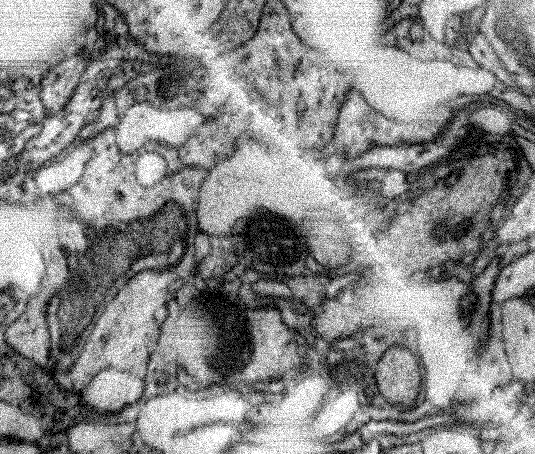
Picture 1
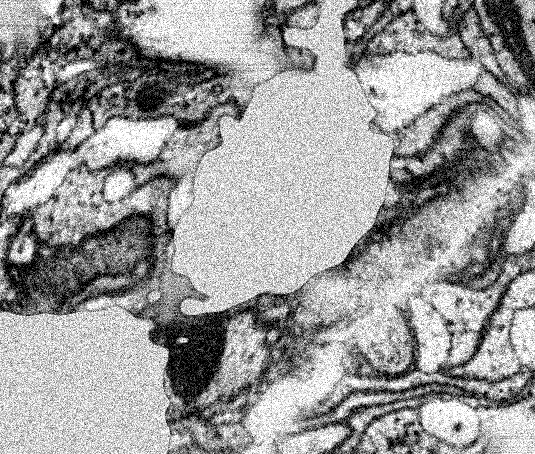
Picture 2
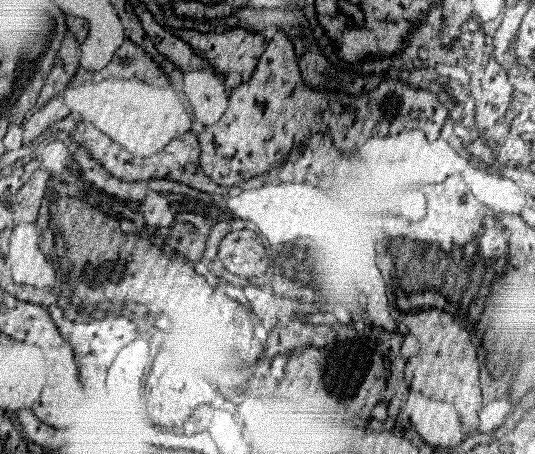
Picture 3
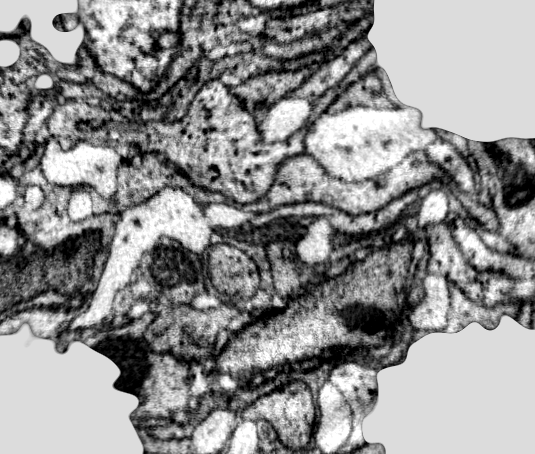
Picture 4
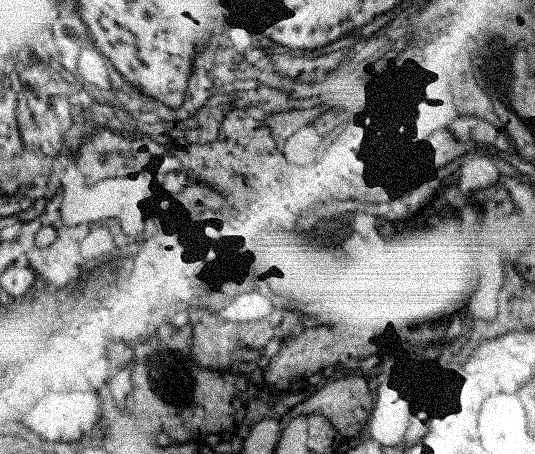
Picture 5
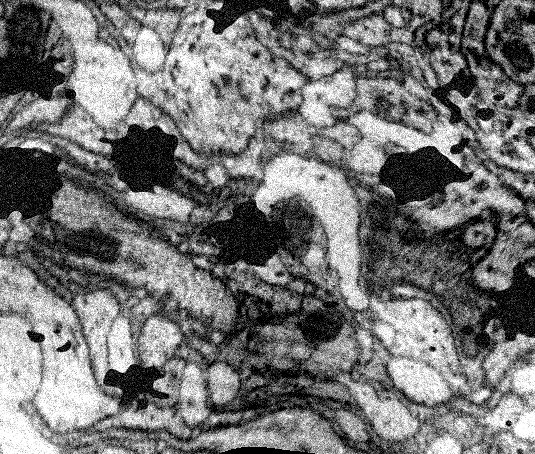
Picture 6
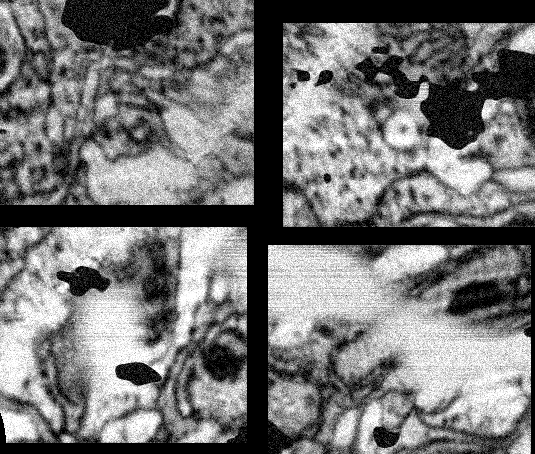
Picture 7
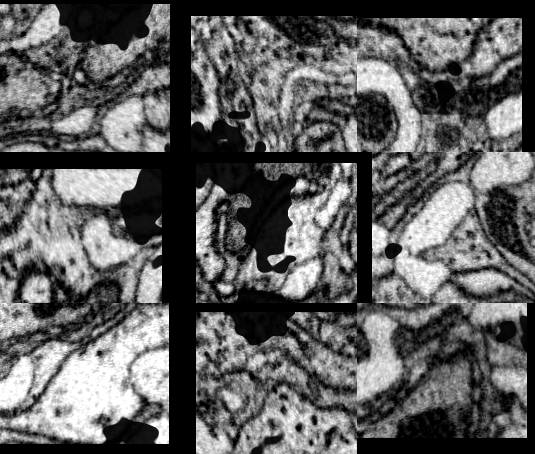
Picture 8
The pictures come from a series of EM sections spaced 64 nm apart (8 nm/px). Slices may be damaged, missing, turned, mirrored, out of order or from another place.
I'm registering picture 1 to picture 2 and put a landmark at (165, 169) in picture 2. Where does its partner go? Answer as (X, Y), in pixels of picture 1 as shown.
(193, 167)

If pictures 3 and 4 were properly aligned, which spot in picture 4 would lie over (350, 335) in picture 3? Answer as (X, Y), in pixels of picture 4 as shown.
(125, 328)

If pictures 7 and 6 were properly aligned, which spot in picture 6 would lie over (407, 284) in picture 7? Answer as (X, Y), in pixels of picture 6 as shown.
(163, 227)

